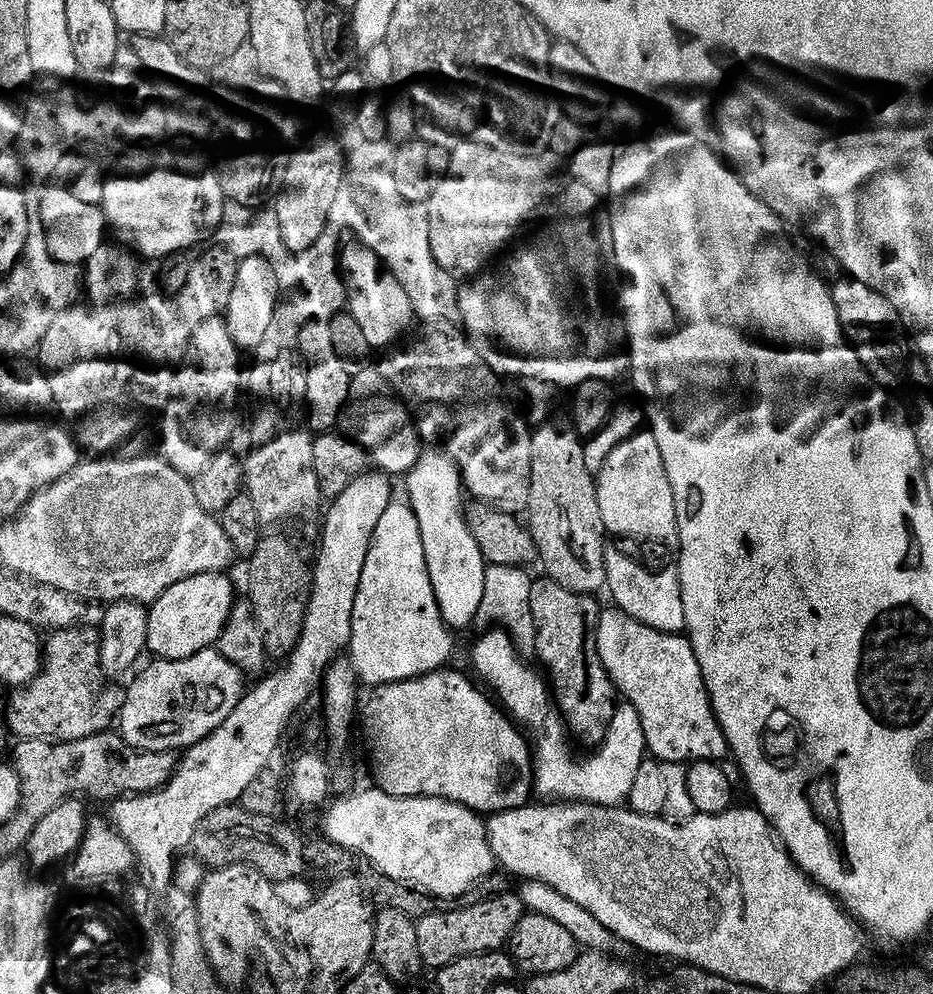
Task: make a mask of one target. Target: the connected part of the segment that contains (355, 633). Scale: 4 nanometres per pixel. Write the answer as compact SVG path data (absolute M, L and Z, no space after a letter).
M393 502L382 514L370 554L366 554L366 570L362 570L362 586L358 586L358 598L354 606L350 659L356 667L356 675L365 685L397 684L409 679L410 674L438 672L445 667L448 655L456 648L453 629L442 618L440 607L426 570L426 550L422 546L422 530L418 530L418 518L404 502Z

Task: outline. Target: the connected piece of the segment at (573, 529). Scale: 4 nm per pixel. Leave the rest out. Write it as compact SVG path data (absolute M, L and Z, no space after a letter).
M556 423L541 424L532 432L532 485L526 524L536 543L539 563L548 571L547 579L574 590L574 594L596 596L608 587L597 477L586 468L585 441L580 433L571 423Z

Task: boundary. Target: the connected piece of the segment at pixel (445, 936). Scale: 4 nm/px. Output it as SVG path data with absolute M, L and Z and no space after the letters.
M505 894L487 899L483 904L468 909L430 914L417 921L418 948L427 969L445 968L462 957L501 951L511 941L518 922L526 914L523 900L516 894Z

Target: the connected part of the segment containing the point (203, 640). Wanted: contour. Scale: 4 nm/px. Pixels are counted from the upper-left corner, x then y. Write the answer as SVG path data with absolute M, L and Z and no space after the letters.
M211 572L186 578L186 582L178 582L178 586L170 586L170 590L152 603L148 611L147 651L153 652L156 660L185 660L199 652L209 651L219 641L238 599L230 577Z

